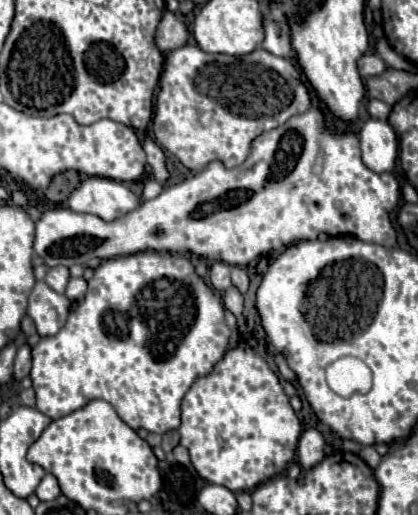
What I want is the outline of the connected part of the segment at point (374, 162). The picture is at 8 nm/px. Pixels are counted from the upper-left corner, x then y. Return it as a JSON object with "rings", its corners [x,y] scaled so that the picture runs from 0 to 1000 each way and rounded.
{"rings":[[[880,231],[861,250],[866,313],[900,336],[938,332],[952,305],[952,262],[928,235]]]}

